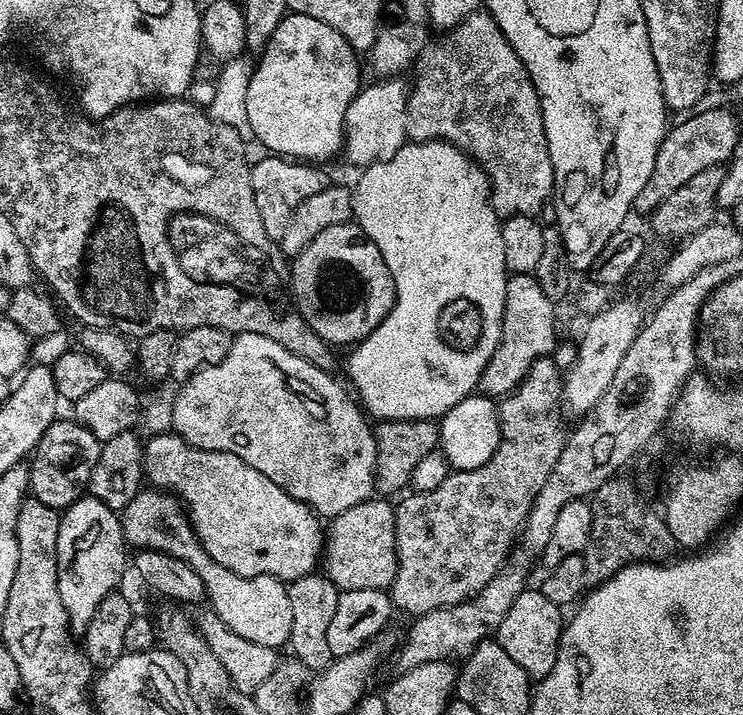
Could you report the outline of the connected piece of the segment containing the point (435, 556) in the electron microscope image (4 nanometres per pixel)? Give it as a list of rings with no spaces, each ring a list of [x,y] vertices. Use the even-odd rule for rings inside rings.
[[[539,356],[534,362],[534,366],[530,366],[524,381],[499,401],[498,411],[500,413],[500,445],[498,450],[494,450],[494,454],[490,458],[490,462],[486,462],[486,466],[478,466],[478,470],[466,470],[465,472],[449,471],[448,477],[438,486],[434,486],[434,490],[412,492],[403,497],[405,500],[401,504],[395,505],[396,573],[394,574],[390,595],[393,605],[399,611],[401,608],[402,611],[409,612],[409,617],[425,616],[430,610],[438,610],[446,606],[466,602],[470,597],[479,594],[504,567],[506,557],[513,551],[514,545],[517,543],[520,529],[524,527],[524,520],[528,517],[528,511],[538,494],[538,490],[542,490],[546,478],[550,478],[550,470],[554,470],[554,462],[558,462],[558,454],[562,454],[564,449],[566,427],[564,428],[563,422],[560,421],[560,412],[562,413],[562,372],[561,369],[557,368],[555,359],[552,356]]]

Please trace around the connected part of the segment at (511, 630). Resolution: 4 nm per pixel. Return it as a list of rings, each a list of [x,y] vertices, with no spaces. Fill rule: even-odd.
[[[525,590],[514,598],[514,606],[506,610],[506,618],[502,618],[502,626],[498,626],[495,640],[500,643],[502,650],[526,670],[526,674],[533,681],[544,679],[550,670],[554,670],[554,662],[560,645],[560,633],[564,631],[565,617],[560,617],[561,605],[550,602],[542,590]]]

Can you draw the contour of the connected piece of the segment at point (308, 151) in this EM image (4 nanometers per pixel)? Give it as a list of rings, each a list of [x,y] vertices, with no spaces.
[[[293,12],[285,15],[284,20],[270,34],[270,42],[259,53],[260,65],[255,65],[249,78],[249,90],[246,95],[246,111],[250,120],[253,137],[264,150],[277,156],[291,158],[297,162],[324,162],[332,155],[339,153],[344,142],[344,119],[348,103],[356,97],[362,87],[360,81],[360,64],[358,53],[349,46],[346,38],[334,30],[334,26],[326,26],[326,22],[318,22],[318,18],[310,18],[306,14]]]

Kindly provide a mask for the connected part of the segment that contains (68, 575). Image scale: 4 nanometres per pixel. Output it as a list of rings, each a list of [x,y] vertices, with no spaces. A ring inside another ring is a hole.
[[[85,494],[63,509],[58,526],[58,594],[66,606],[68,626],[73,633],[83,634],[90,626],[90,618],[98,602],[106,594],[117,591],[120,575],[124,572],[124,526],[121,517],[98,498]]]

